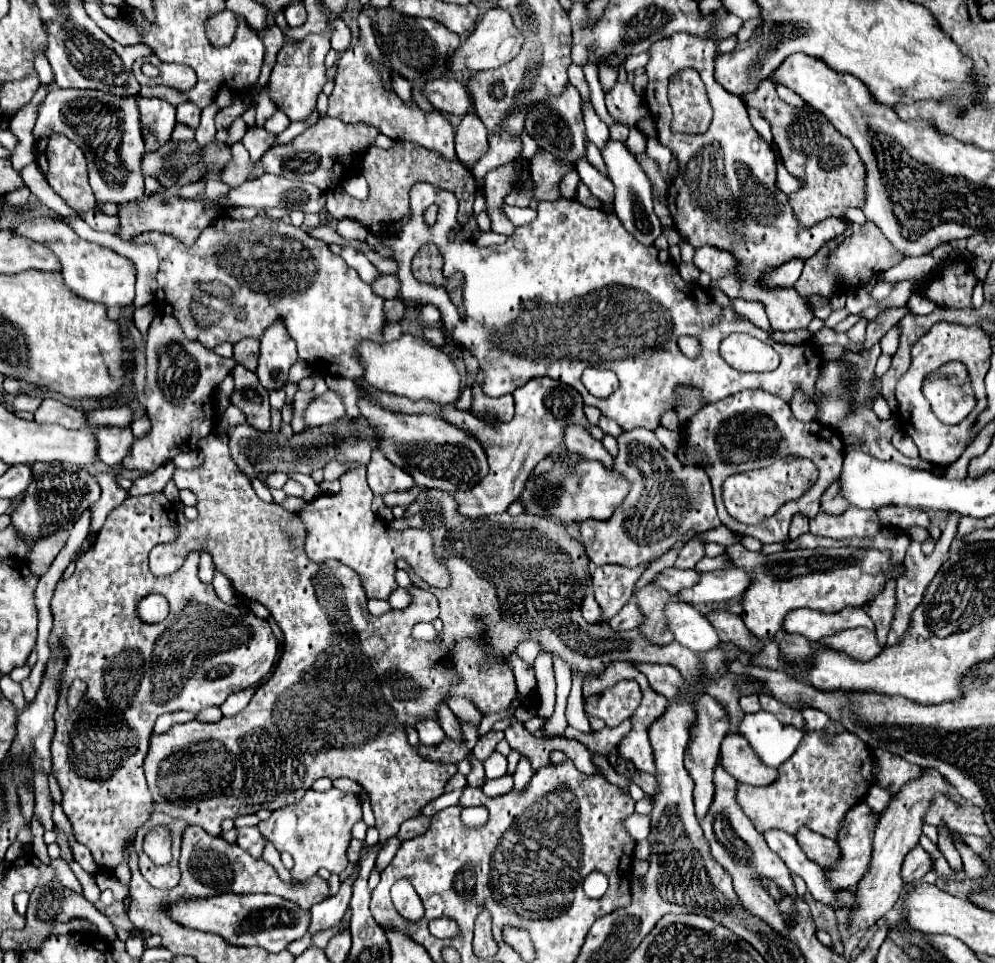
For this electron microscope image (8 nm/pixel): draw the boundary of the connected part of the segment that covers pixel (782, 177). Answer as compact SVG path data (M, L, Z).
M778 161L778 179L776 179L776 187L778 187L778 191L790 195L790 193L794 193L794 191L798 191L798 189L802 187L802 181L796 179L796 177L792 177L792 175L786 171L786 167L782 165L782 161Z

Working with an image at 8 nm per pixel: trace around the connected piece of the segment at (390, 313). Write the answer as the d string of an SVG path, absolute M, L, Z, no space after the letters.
M386 301L386 317L388 323L398 323L404 317L406 305L404 303L394 303L394 301Z

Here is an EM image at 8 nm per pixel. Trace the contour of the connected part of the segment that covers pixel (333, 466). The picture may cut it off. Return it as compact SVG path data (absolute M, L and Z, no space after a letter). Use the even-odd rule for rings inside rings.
M332 461L332 463L328 463L328 465L324 467L324 479L328 479L328 481L334 481L334 479L338 479L340 475L344 475L348 469L350 469L350 467L348 467L348 463Z

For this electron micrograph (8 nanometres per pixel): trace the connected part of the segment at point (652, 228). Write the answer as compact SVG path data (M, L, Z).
M610 141L604 147L602 157L604 157L606 169L608 169L608 177L614 183L614 213L618 215L618 219L622 221L626 231L632 233L634 239L638 239L638 243L652 245L654 239L660 235L662 227L652 209L652 191L650 191L650 181L648 181L646 173L640 169L634 155L620 141Z

